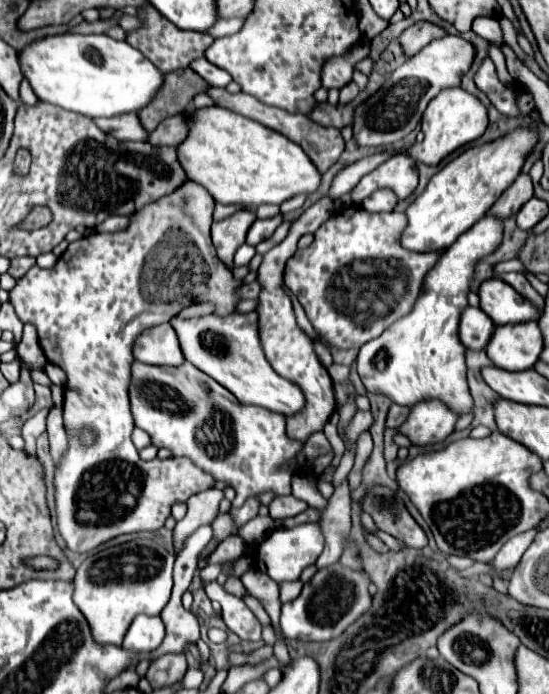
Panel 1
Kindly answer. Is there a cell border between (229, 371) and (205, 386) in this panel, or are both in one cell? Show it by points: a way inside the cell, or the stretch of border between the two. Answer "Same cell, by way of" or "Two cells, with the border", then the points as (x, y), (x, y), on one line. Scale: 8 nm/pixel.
Two cells, with the border (186, 362), (195, 365), (197, 369), (212, 377), (219, 385), (228, 389), (241, 403), (266, 407), (271, 411), (282, 413), (286, 418)

